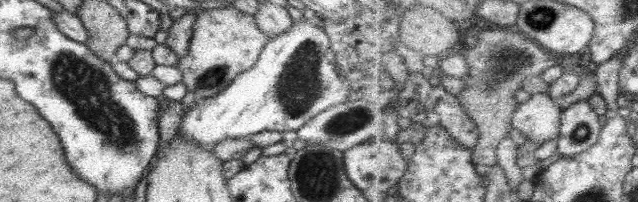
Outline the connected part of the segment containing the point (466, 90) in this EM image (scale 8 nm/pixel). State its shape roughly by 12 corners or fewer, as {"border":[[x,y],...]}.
{"border":[[511,26],[462,52],[458,98],[480,129],[474,162],[497,163],[513,98],[561,56]]}

